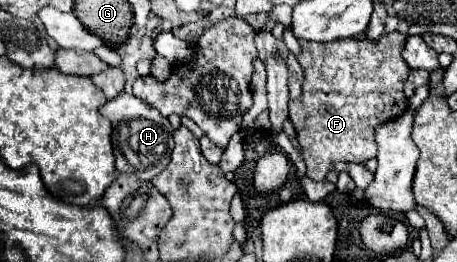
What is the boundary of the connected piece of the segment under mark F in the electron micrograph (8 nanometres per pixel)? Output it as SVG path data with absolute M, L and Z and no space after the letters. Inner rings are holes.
M392 31L378 41L366 37L350 37L332 41L332 45L316 45L300 41L300 67L304 69L302 97L290 101L290 121L296 129L298 143L306 161L306 175L314 181L324 181L328 171L338 161L366 163L378 153L374 129L394 121L408 109L408 99L402 91L410 75L410 67L402 59L406 37Z

